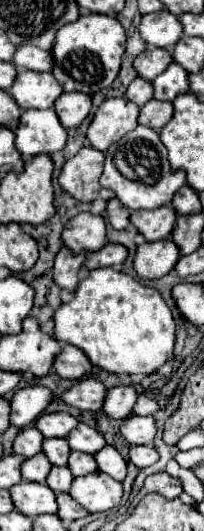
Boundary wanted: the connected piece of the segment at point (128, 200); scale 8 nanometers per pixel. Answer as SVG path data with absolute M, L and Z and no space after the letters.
M139 125L107 149L101 187L115 191L117 199L130 210L157 209L163 205L171 205L173 195L179 187L183 187L183 183L185 171L173 171L169 167L165 145L161 143L159 133L151 127Z

